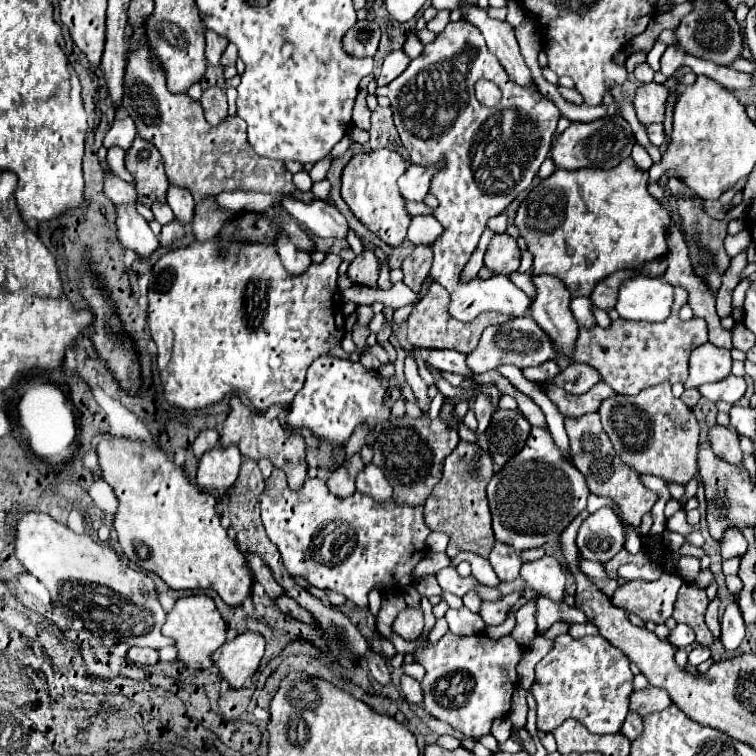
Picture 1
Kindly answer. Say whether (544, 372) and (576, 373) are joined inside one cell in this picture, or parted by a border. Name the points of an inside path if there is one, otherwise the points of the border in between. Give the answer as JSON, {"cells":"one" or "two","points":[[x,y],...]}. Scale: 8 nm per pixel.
{"cells":"two","points":[[549,383],[549,381],[552,378],[554,378],[554,376],[557,376],[561,372],[562,366]]}

